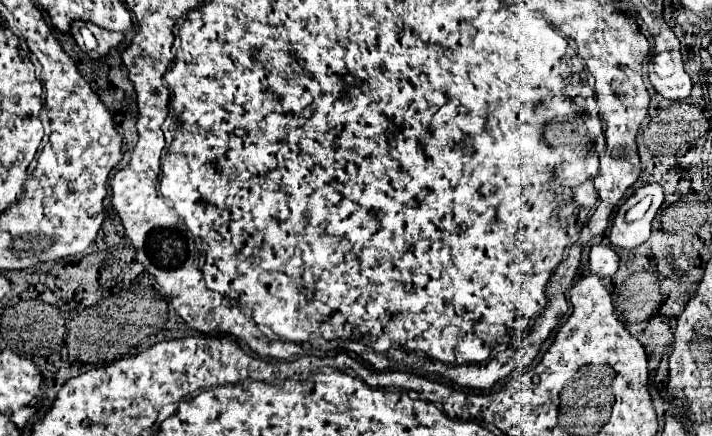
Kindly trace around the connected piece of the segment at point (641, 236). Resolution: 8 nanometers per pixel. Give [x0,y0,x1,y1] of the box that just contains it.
[609,185,663,249]

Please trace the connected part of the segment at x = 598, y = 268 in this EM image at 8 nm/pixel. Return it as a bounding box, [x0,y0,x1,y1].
[589,245,619,277]

